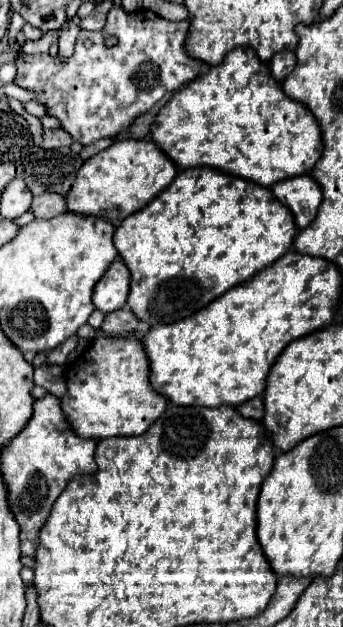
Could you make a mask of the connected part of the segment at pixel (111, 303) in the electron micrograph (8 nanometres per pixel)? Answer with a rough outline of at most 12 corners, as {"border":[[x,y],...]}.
{"border":[[116,258],[96,284],[92,302],[108,314],[126,304],[128,268]]}

